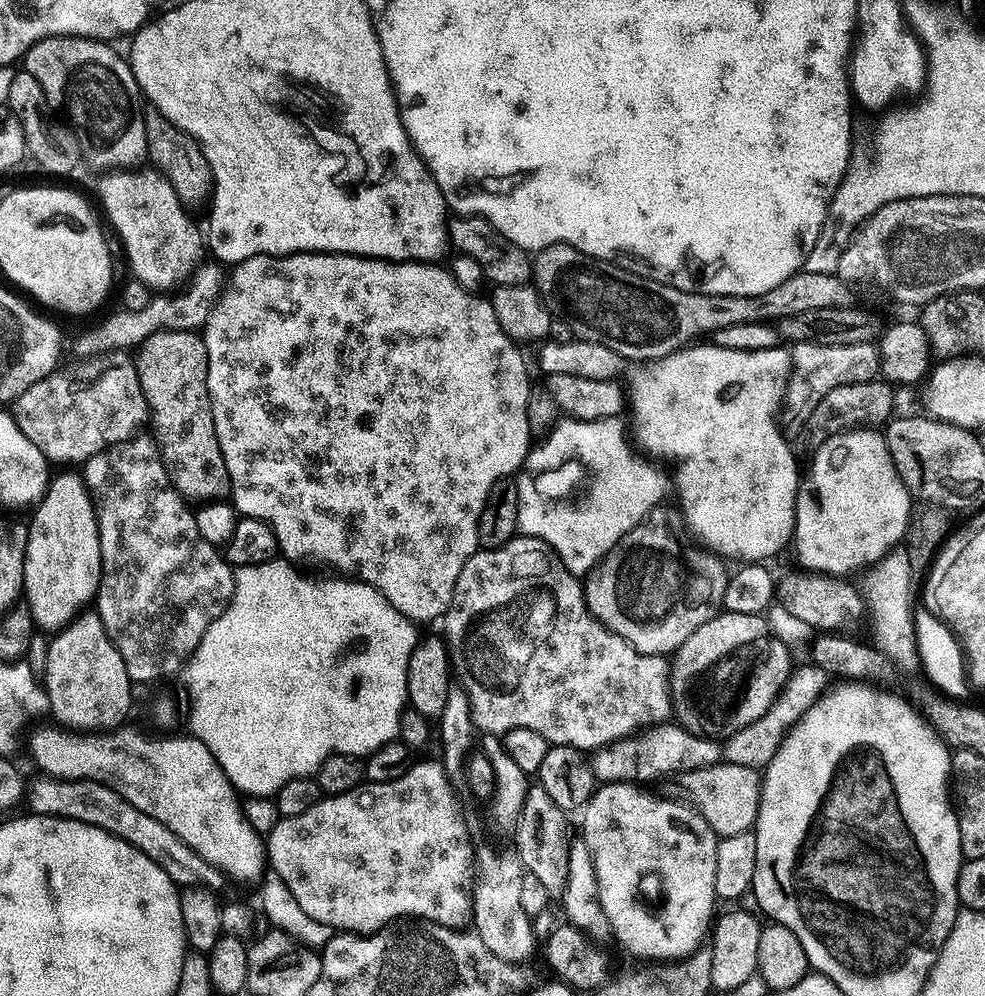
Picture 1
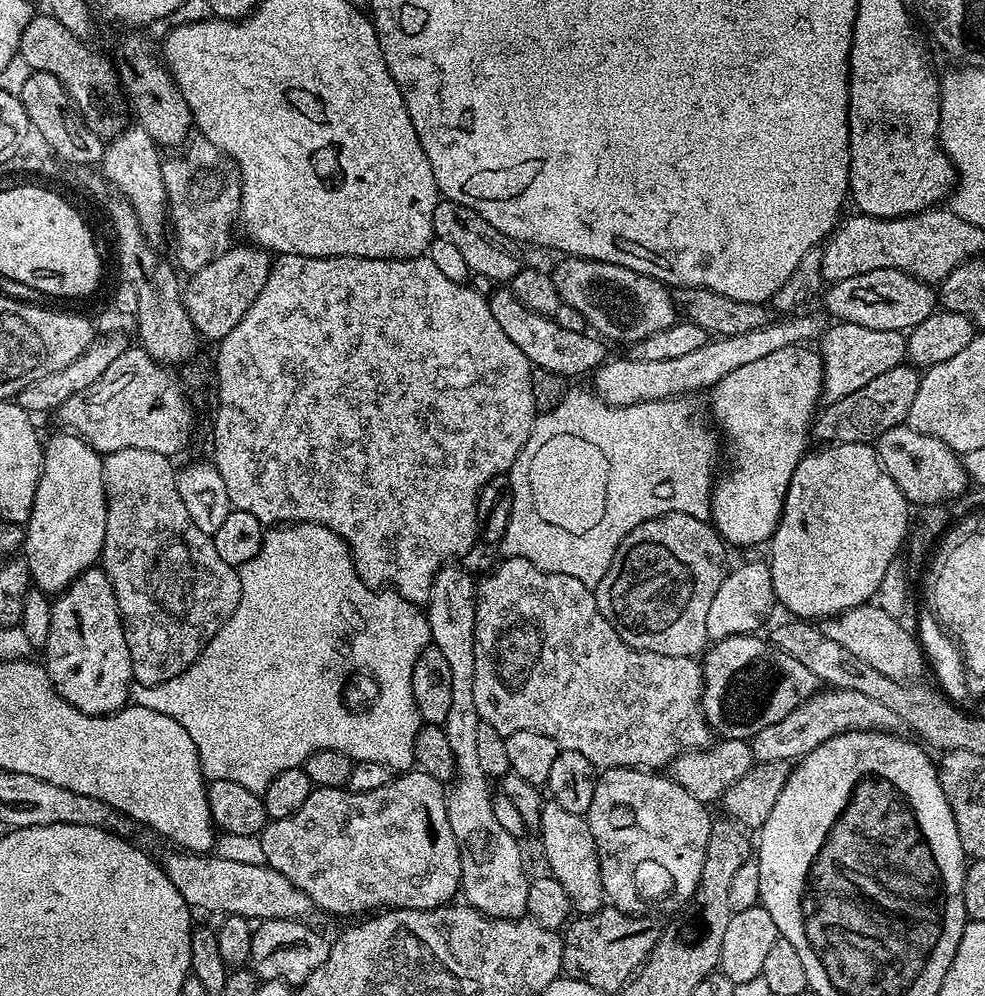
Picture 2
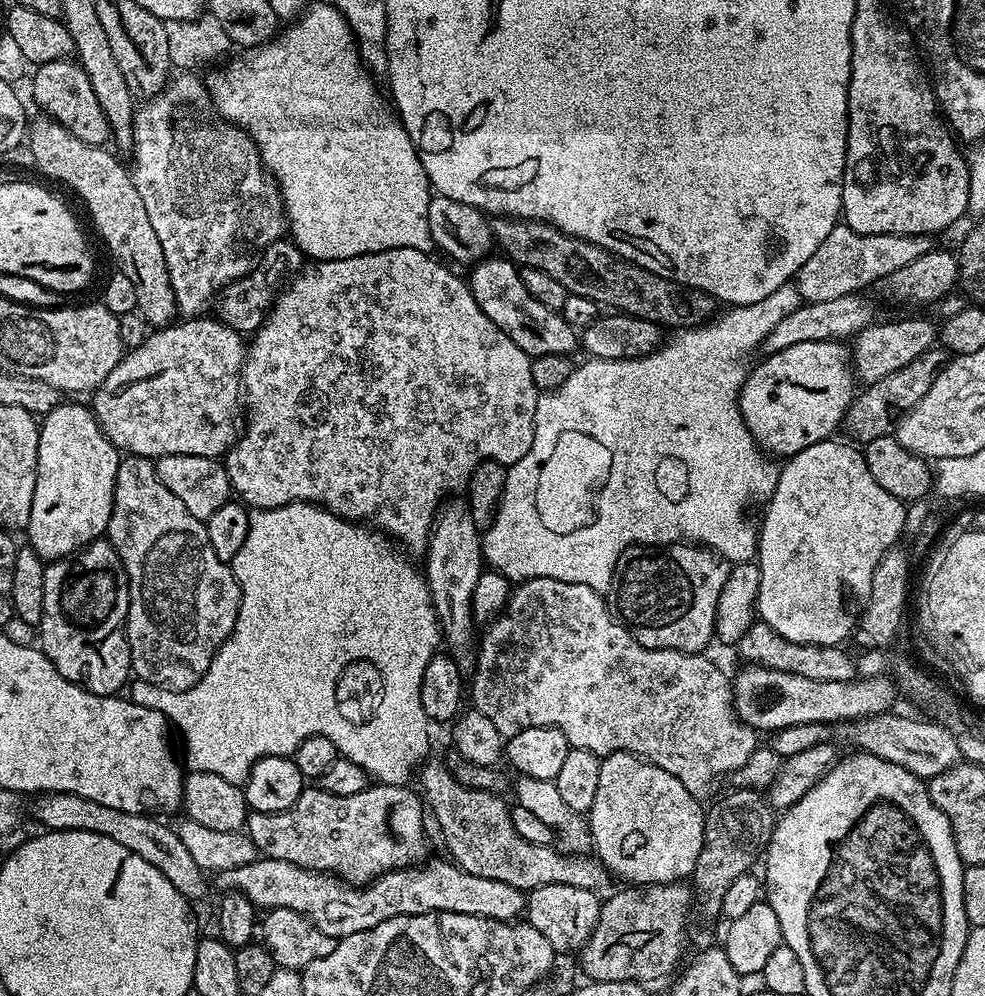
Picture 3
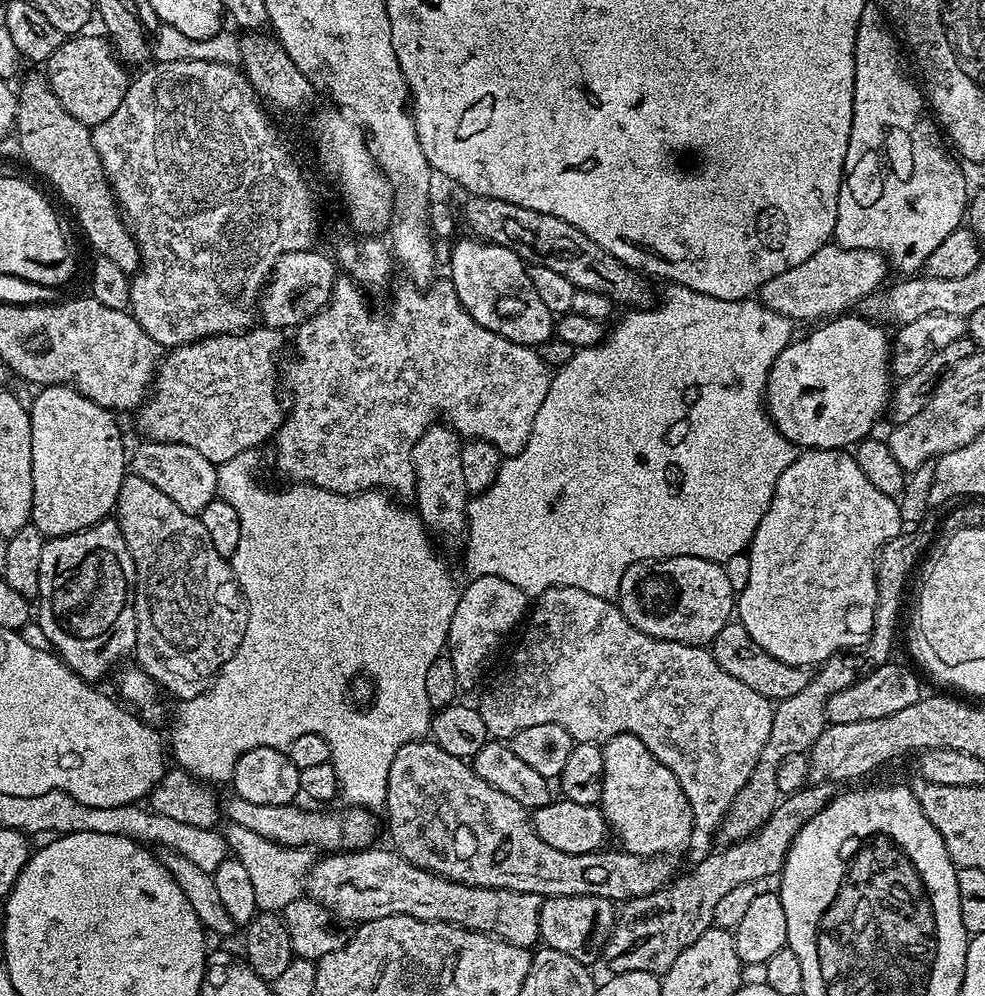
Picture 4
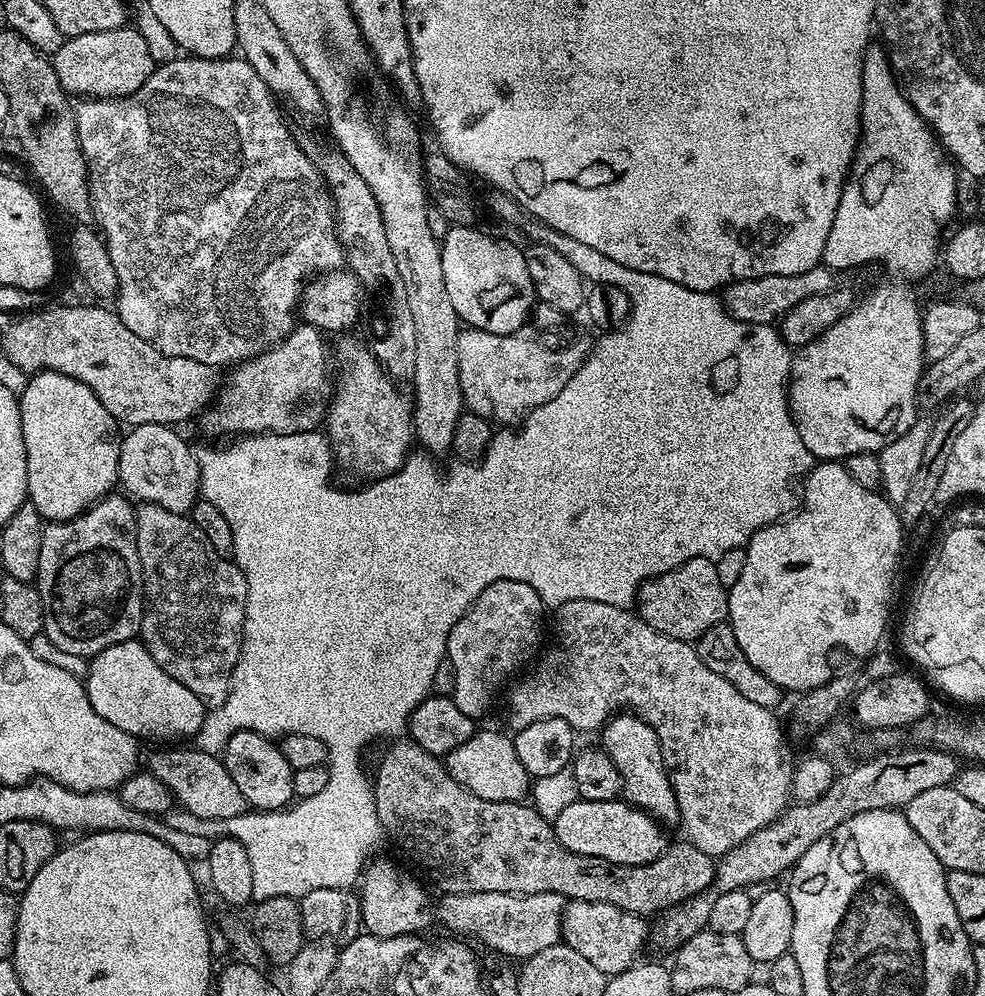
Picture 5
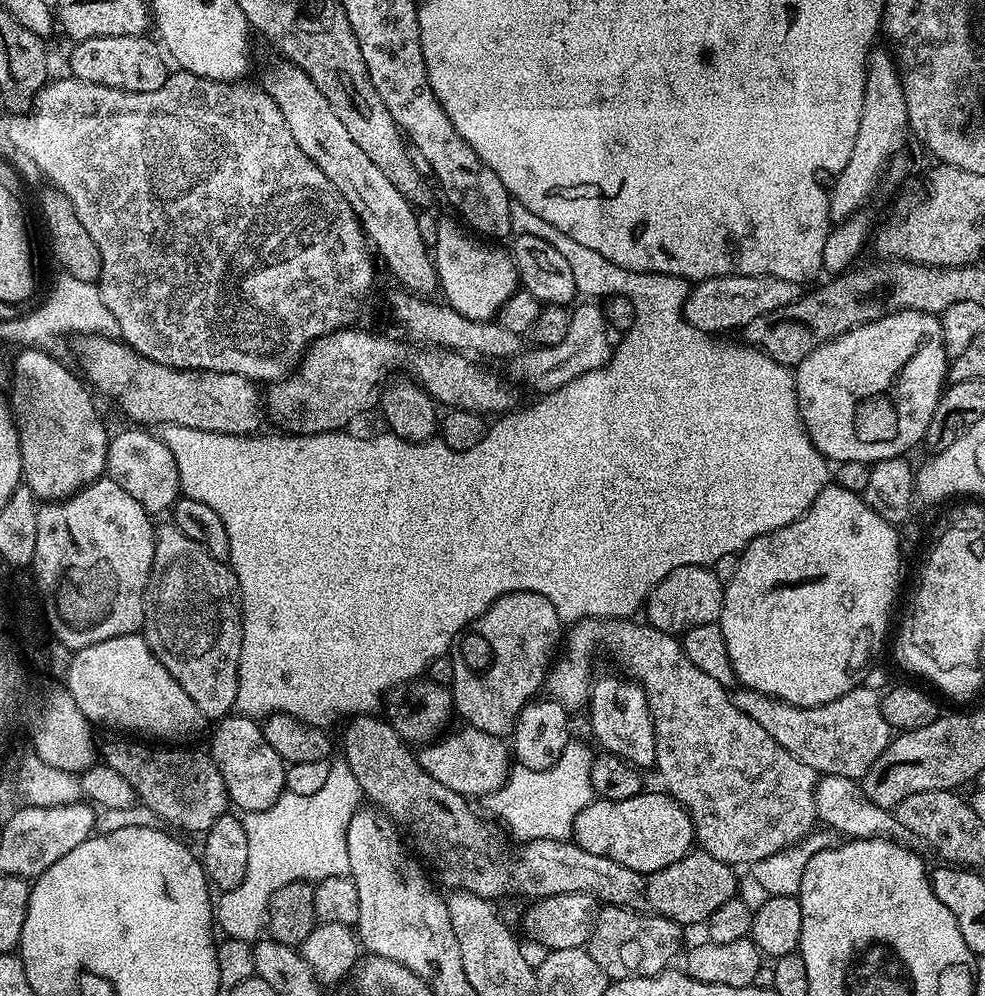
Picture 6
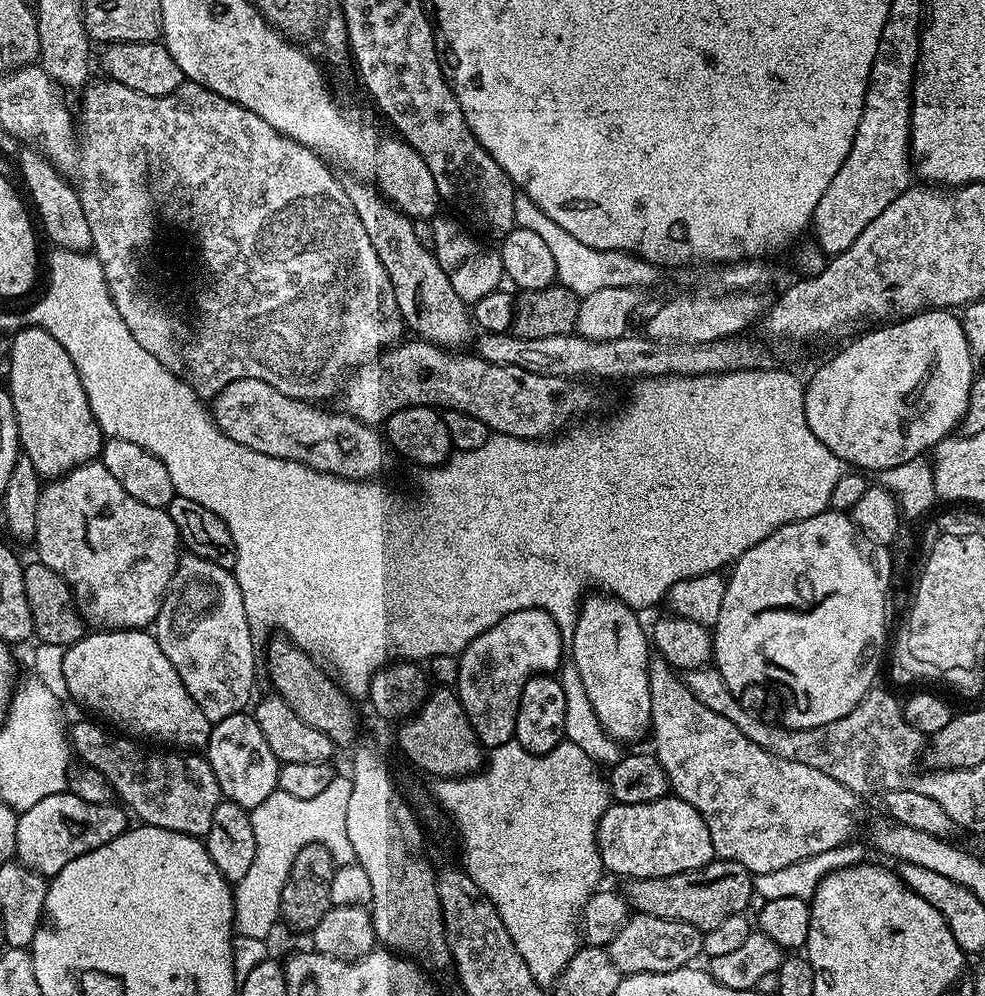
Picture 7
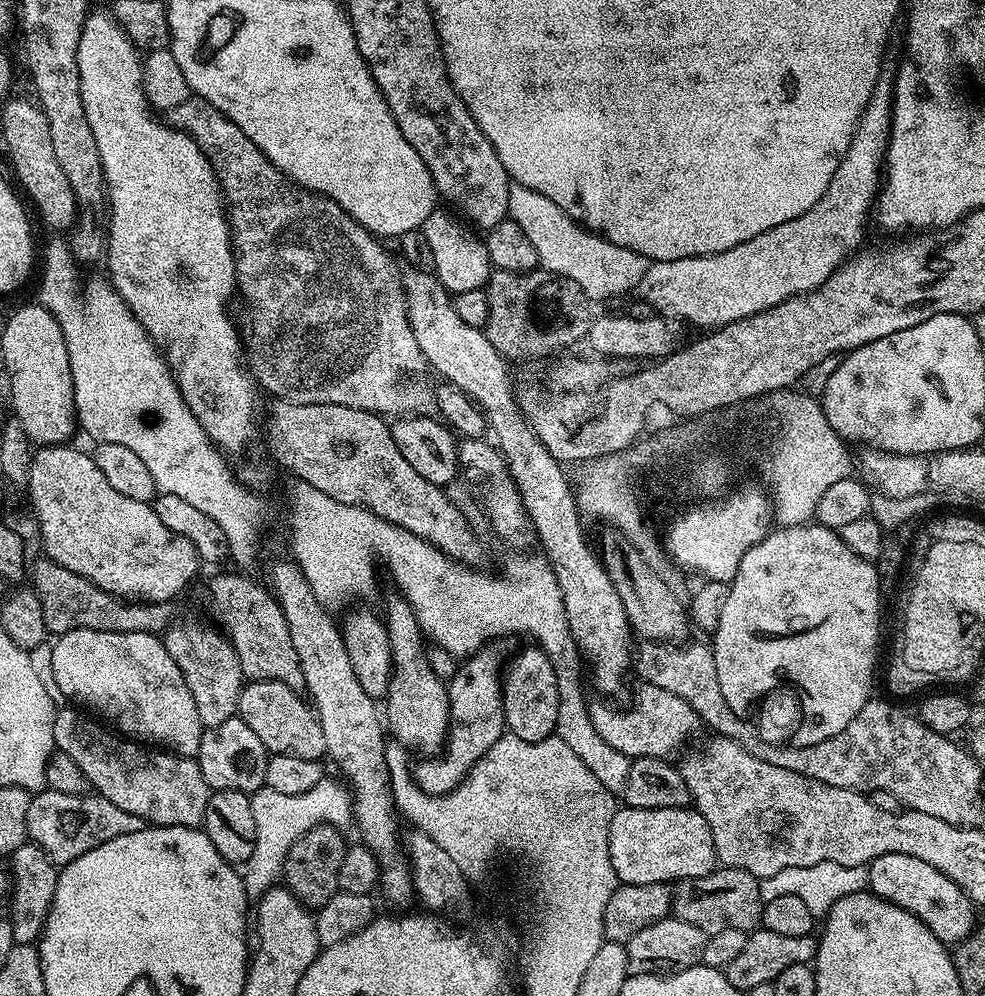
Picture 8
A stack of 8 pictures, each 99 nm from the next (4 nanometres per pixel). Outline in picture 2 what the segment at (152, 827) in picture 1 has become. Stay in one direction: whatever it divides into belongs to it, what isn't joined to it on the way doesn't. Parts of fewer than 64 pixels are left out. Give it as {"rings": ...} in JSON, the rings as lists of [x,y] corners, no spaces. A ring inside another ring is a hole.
{"rings":[[[172,850],[162,860],[164,873],[174,882],[178,894],[187,902],[189,908],[204,912],[220,912],[224,916],[245,916],[250,922],[262,920],[303,920],[311,921],[318,909],[294,882],[282,878],[278,870],[262,866],[245,866],[218,858],[215,854],[197,854],[183,850]]]}

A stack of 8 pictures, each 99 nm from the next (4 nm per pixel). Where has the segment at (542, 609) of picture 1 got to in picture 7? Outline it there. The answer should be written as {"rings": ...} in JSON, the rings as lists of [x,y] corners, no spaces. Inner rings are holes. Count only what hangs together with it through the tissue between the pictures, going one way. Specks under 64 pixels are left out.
{"rings":[[[656,658],[649,663],[648,681],[652,687],[650,732],[653,737],[656,735],[654,754],[660,760],[662,770],[666,770],[669,789],[702,814],[719,859],[738,862],[755,877],[842,846],[857,835],[856,811],[861,801],[842,783],[821,770],[788,761],[763,749],[734,722],[703,705],[678,675],[677,669],[664,659]]]}

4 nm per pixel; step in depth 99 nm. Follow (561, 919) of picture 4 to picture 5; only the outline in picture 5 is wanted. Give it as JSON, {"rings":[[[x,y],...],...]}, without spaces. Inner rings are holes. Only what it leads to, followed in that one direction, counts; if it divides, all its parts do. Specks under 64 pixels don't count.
{"rings":[[[570,900],[564,907],[563,922],[560,927],[561,939],[570,950],[578,950],[605,978],[622,974],[641,959],[640,951],[644,940],[649,939],[650,928],[645,917],[627,912],[606,902],[586,902]]]}

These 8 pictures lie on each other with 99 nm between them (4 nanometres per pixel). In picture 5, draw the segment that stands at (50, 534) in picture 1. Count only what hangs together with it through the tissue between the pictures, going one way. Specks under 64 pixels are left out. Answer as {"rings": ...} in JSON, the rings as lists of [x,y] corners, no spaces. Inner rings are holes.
{"rings":[[[38,372],[29,380],[32,381],[25,386],[24,393],[21,391],[18,396],[22,438],[26,442],[28,500],[45,521],[72,520],[103,500],[115,489],[112,487],[117,487],[122,428],[82,382],[57,372]]]}

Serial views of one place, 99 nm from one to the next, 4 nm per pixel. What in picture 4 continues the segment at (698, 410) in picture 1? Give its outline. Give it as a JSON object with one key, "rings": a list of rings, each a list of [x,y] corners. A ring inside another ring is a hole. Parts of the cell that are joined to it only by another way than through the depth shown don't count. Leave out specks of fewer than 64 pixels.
{"rings":[[[841,314],[835,318],[829,319],[827,322],[821,323],[813,330],[809,336],[793,339],[792,343],[786,346],[786,350],[782,350],[782,354],[778,354],[778,358],[774,358],[774,366],[768,375],[768,387],[766,389],[766,407],[768,415],[772,417],[772,421],[776,424],[776,429],[788,439],[791,444],[795,444],[797,449],[807,450],[810,448],[842,448],[847,449],[849,446],[855,446],[861,440],[869,439],[873,435],[872,427],[876,424],[876,419],[880,415],[885,415],[886,409],[890,404],[890,384],[888,388],[888,376],[890,377],[890,336],[888,336],[881,325],[864,319],[859,314]]]}

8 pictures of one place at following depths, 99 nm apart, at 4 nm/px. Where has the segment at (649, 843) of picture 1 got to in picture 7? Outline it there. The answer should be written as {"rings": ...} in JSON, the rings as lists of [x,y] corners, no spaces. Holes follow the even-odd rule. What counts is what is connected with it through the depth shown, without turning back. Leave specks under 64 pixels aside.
{"rings":[[[601,592],[585,595],[580,601],[580,613],[576,615],[576,625],[570,637],[570,663],[576,667],[586,686],[586,694],[594,705],[594,714],[602,722],[602,730],[611,740],[620,741],[621,745],[632,746],[635,740],[649,735],[652,726],[652,687],[648,681],[650,663],[650,636],[640,625],[637,609],[626,606],[615,596]]]}

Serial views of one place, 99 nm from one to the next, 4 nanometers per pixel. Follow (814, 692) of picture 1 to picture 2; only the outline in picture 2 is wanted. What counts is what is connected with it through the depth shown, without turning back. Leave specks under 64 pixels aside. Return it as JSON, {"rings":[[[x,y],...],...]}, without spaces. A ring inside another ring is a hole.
{"rings":[[[834,688],[817,691],[806,702],[802,702],[782,722],[774,722],[774,726],[766,726],[766,730],[758,730],[751,738],[753,761],[765,764],[766,762],[799,761],[801,756],[810,754],[822,742],[834,738],[843,732],[853,730],[879,730],[895,733],[901,727],[898,714],[882,702],[874,702],[874,698],[862,694],[858,690],[849,688]]]}

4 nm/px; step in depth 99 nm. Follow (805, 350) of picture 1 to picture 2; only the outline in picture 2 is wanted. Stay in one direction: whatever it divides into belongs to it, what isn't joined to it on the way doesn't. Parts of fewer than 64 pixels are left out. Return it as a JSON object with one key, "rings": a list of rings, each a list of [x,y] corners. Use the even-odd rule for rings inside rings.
{"rings":[[[836,322],[825,331],[818,341],[820,360],[824,364],[823,399],[827,403],[838,402],[854,390],[862,390],[866,382],[894,370],[894,366],[905,363],[908,355],[908,341],[905,333],[894,330],[870,330],[866,326]]]}

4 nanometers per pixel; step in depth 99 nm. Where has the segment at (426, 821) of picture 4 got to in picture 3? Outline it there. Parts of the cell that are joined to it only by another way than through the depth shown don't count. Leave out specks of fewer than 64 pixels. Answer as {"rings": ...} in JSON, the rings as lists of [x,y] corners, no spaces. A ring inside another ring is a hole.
{"rings":[[[425,763],[419,769],[419,795],[423,803],[432,811],[440,836],[448,847],[448,852],[456,867],[482,878],[494,878],[515,888],[531,890],[551,883],[566,883],[567,886],[600,890],[610,873],[595,855],[565,854],[546,844],[526,842],[518,830],[514,830],[509,805],[504,805],[505,797],[495,792],[479,792],[467,788],[454,778],[447,763]]]}

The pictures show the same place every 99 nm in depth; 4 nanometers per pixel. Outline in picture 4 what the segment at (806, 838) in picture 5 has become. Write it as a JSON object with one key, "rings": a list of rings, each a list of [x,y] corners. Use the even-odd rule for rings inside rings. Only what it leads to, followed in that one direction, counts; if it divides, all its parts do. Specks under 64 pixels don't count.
{"rings":[[[812,782],[807,786],[800,789],[798,792],[789,792],[780,801],[780,805],[774,810],[774,814],[770,814],[770,818],[766,823],[760,827],[756,833],[750,838],[745,840],[739,840],[736,844],[731,844],[729,846],[721,847],[719,850],[721,852],[712,852],[708,857],[705,858],[701,864],[696,864],[692,868],[692,872],[688,872],[685,876],[677,875],[675,879],[664,885],[664,887],[659,888],[654,894],[646,894],[642,898],[634,898],[633,900],[623,901],[622,907],[619,909],[616,923],[612,925],[612,933],[608,935],[608,941],[604,943],[602,949],[602,960],[608,963],[608,972],[615,974],[618,972],[655,972],[657,974],[662,974],[670,966],[674,966],[674,958],[678,958],[678,954],[682,954],[682,950],[686,950],[686,946],[690,946],[690,942],[694,942],[702,935],[706,929],[713,927],[712,919],[714,918],[714,910],[718,907],[718,901],[727,894],[729,890],[734,890],[734,886],[742,886],[743,884],[756,884],[764,880],[767,876],[772,876],[772,878],[779,877],[781,870],[784,868],[784,863],[786,862],[786,854],[790,850],[790,846],[794,842],[794,838],[798,834],[798,830],[802,830],[802,826],[806,822],[810,822],[810,818],[814,818],[814,814],[818,814],[827,804],[832,800],[833,796],[837,795],[838,788],[835,784],[829,784],[827,782]]]}

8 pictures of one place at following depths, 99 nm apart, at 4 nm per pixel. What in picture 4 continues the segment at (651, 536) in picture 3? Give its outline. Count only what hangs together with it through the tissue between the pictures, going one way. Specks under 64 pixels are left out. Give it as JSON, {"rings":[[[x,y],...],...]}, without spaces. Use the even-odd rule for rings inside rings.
{"rings":[[[668,284],[665,289],[664,304],[658,305],[659,303],[657,303],[655,306],[625,311],[623,313],[625,316],[621,318],[620,325],[618,325],[613,332],[611,329],[600,344],[596,344],[592,348],[577,348],[573,351],[570,362],[566,362],[564,367],[559,369],[559,371],[552,376],[552,385],[546,394],[546,402],[542,402],[542,407],[539,408],[538,414],[534,418],[532,433],[530,434],[530,438],[526,442],[524,449],[516,456],[501,459],[498,478],[494,478],[494,482],[485,492],[473,495],[471,499],[469,499],[468,526],[466,529],[468,549],[464,552],[464,560],[468,563],[468,568],[472,571],[471,575],[473,577],[497,576],[498,578],[506,578],[506,582],[514,582],[514,586],[518,586],[532,598],[539,596],[541,592],[545,592],[551,588],[577,588],[578,590],[586,590],[586,594],[594,594],[594,598],[615,601],[620,594],[622,574],[626,574],[626,570],[631,564],[638,562],[639,560],[661,560],[662,558],[674,558],[675,556],[693,556],[694,558],[706,558],[707,560],[725,562],[726,560],[733,558],[734,555],[747,553],[748,546],[751,544],[754,534],[758,530],[758,522],[762,522],[762,514],[766,514],[766,510],[770,506],[772,495],[774,494],[774,486],[778,482],[782,470],[786,470],[786,466],[790,466],[790,462],[794,462],[798,455],[796,445],[791,444],[791,442],[776,429],[776,424],[772,421],[772,417],[768,415],[768,409],[766,407],[768,375],[774,366],[774,358],[778,358],[778,354],[782,354],[782,350],[786,350],[786,346],[792,343],[794,339],[794,333],[792,333],[794,322],[789,316],[783,316],[774,310],[770,310],[756,298],[749,298],[746,300],[710,298],[701,292],[683,288],[680,284]]]}

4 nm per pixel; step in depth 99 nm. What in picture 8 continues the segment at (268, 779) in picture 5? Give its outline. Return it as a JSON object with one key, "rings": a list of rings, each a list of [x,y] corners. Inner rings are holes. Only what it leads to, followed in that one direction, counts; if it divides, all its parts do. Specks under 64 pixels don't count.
{"rings":[[[239,715],[231,716],[219,726],[205,728],[198,754],[194,759],[202,770],[202,778],[206,778],[209,789],[221,792],[222,790],[238,790],[239,792],[254,793],[265,787],[266,766],[270,753],[266,746],[258,739],[258,734],[246,726],[246,722]]]}

